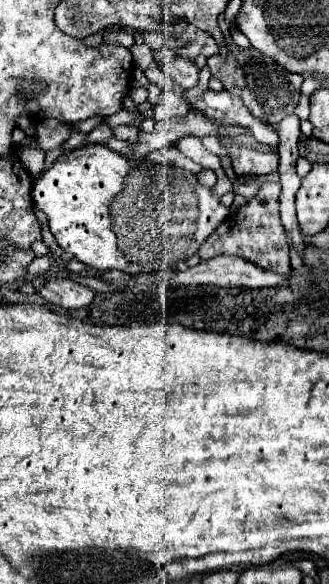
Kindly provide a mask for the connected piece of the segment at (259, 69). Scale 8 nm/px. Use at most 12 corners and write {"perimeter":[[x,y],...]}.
{"perimeter":[[255,48],[207,66],[253,116],[293,114],[303,76]]}

